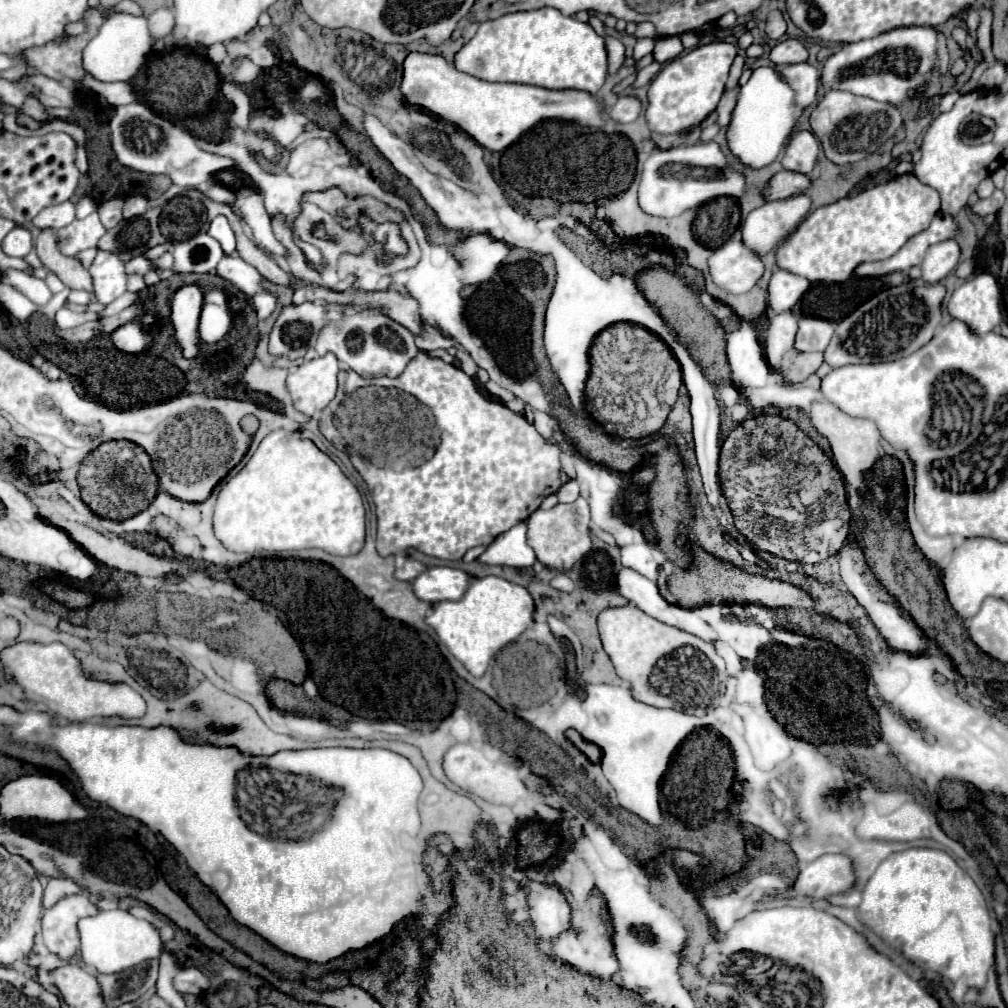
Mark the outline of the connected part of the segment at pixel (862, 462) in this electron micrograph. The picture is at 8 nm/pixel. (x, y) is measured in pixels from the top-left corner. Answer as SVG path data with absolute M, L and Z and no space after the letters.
M816 401L810 407L808 413L812 427L828 439L830 449L832 449L832 461L838 467L838 471L844 475L844 479L852 485L852 489L864 493L866 491L866 481L864 481L864 473L874 465L874 461L878 457L884 455L884 449L880 445L880 433L876 429L876 425L870 419L858 419L858 417L850 417L844 411L840 411L836 405L828 403L828 401Z

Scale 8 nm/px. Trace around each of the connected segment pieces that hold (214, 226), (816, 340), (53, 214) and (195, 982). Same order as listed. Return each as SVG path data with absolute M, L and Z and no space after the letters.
M216 217L212 223L210 223L210 229L208 229L208 235L214 237L216 241L220 241L224 253L232 253L234 247L236 247L236 239L234 239L234 233L226 221L226 217Z
M802 317L796 335L796 349L800 351L824 351L832 339L832 323L816 317Z
M64 201L60 205L52 205L48 209L42 209L34 219L32 223L38 227L38 229L60 229L68 223L74 221L74 213L76 213L76 207L72 201Z
M180 969L172 983L174 983L176 991L194 993L194 995L200 995L202 991L206 991L210 987L206 975L198 969Z

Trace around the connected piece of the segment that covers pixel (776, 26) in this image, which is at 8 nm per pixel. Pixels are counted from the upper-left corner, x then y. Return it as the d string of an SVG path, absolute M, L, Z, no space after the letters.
M770 11L766 19L766 35L770 39L780 39L786 33L786 21L782 11Z

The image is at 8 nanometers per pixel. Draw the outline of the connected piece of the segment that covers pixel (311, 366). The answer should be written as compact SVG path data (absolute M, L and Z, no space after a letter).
M326 353L312 361L302 363L288 375L288 389L296 411L314 417L336 395L338 359L334 353Z

